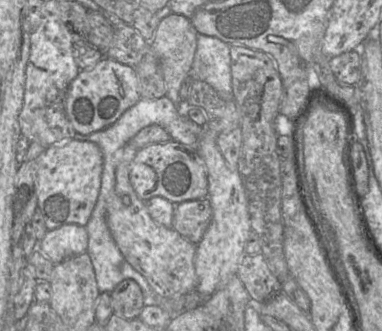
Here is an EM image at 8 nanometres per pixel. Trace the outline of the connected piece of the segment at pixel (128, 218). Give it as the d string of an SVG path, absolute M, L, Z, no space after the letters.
M127 144L121 148L121 157L115 170L115 187L106 207L109 230L119 250L130 265L165 298L186 295L196 290L197 276L194 267L196 244L180 235L173 227L156 223L148 213L130 183L130 165L138 149Z

